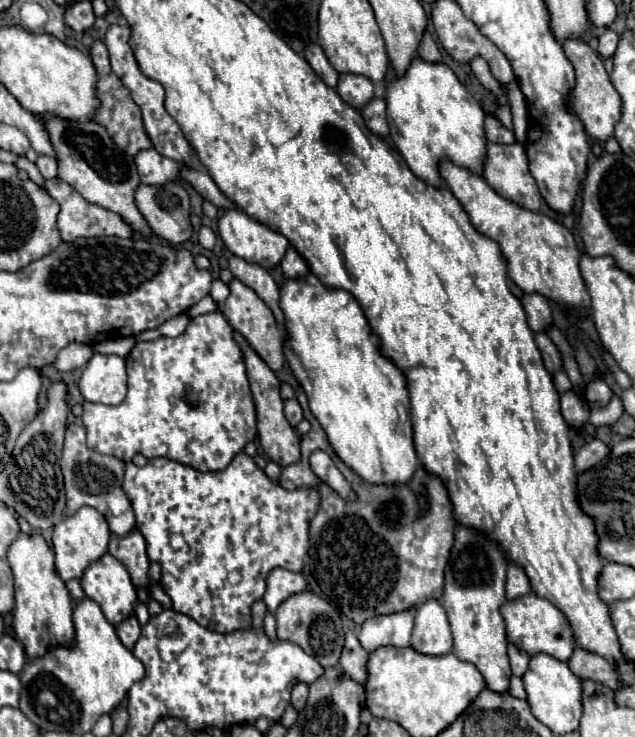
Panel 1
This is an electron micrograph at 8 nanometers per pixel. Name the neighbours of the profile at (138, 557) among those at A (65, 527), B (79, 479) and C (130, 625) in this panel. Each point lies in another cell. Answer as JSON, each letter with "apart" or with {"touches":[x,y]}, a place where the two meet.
{"A":{"touches":[108,542]},"B":{"touches":[125,535]},"C":"apart"}

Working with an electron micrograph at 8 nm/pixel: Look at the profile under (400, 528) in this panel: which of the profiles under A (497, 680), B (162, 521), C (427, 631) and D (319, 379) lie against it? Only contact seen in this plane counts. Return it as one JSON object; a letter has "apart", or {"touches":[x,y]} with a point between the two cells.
{"A":{"touches":[448,562]},"B":{"touches":[314,514]},"C":{"touches":[425,602]},"D":{"touches":[339,456]}}

